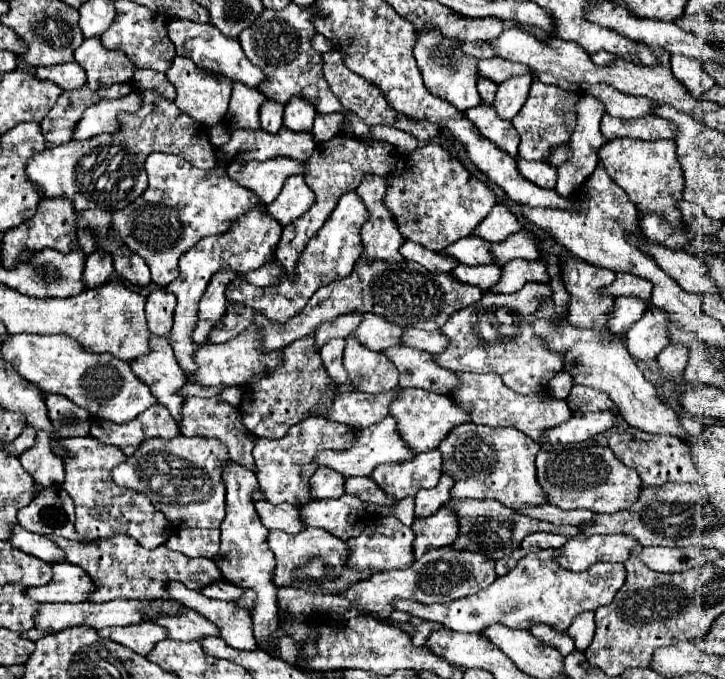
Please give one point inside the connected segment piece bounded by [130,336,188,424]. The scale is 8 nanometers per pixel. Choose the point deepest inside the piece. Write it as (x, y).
(159, 369)

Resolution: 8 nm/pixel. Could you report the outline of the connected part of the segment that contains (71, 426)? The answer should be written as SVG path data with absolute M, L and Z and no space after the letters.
M48 394L46 406L48 406L48 416L60 436L68 438L68 436L88 436L90 434L90 424L92 424L90 414L84 408L76 406L66 396Z

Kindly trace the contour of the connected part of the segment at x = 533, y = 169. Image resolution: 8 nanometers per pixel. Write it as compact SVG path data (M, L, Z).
M520 160L518 170L526 180L534 182L540 188L554 188L556 186L558 170L550 162L526 162L526 160Z

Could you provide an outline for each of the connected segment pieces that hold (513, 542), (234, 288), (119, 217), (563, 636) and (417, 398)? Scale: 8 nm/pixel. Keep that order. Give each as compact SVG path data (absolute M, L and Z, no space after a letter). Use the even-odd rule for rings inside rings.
M450 500L446 506L452 508L460 520L460 534L452 546L460 548L460 550L480 552L480 554L488 556L490 560L500 560L506 554L512 554L520 546L520 542L528 534L534 534L534 532L552 532L552 534L562 534L568 538L584 538L584 534L578 526L556 526L550 522L542 522L542 520L524 516L516 510L504 508L496 500Z
M352 190L348 194L344 194L334 212L328 216L328 220L324 222L324 226L318 230L318 234L308 242L302 260L298 260L296 266L296 278L292 274L286 274L284 280L280 280L278 286L274 288L256 288L248 282L244 282L242 278L232 280L232 284L228 284L226 288L226 298L230 302L238 302L244 306L252 306L256 310L260 310L264 316L268 316L270 320L276 322L286 322L292 316L296 316L306 302L310 300L310 296L324 284L330 284L334 280L342 280L344 276L348 276L356 264L356 260L364 254L364 244L360 238L360 228L364 226L364 222L368 220L368 210L362 202L362 198Z
M152 152L144 164L148 172L148 190L134 200L128 208L112 212L112 228L120 234L122 242L138 252L150 272L152 282L168 286L178 276L178 258L206 236L218 236L230 230L230 222L248 214L250 210L266 212L266 206L254 192L238 186L228 178L224 166L200 170L180 156Z
M536 624L536 628L530 628L532 636L536 636L538 640L544 640L550 646L556 646L564 656L568 656L568 652L574 650L574 640L568 636L568 632L558 632L554 628L550 628L548 624Z
M402 388L394 404L390 404L390 414L396 416L398 420L398 430L404 438L404 442L414 450L414 452L428 452L434 450L444 436L458 424L470 422L470 410L472 406L462 406L456 404L448 396L440 396L434 392L424 392L420 388Z

